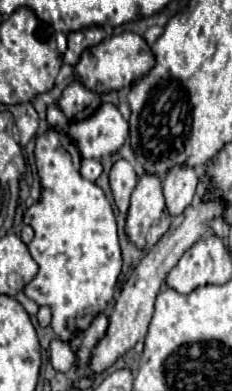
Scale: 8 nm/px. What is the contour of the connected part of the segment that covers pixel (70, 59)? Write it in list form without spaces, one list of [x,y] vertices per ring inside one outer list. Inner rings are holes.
[[[91,26],[91,28],[83,28],[83,30],[77,30],[77,32],[71,32],[67,36],[69,40],[69,46],[67,46],[67,52],[65,52],[65,64],[69,66],[75,66],[81,52],[89,46],[95,46],[99,44],[101,40],[105,38],[105,30],[99,28],[99,26]]]

